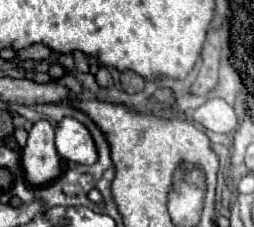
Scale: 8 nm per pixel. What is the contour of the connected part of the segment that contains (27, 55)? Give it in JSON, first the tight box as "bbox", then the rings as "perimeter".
{"bbox":[17,44,52,61],"perimeter":[[[33,44],[28,48],[19,49],[17,51],[17,59],[19,60],[33,60],[39,61],[37,59],[43,60],[50,57],[52,51],[43,44]]]}

